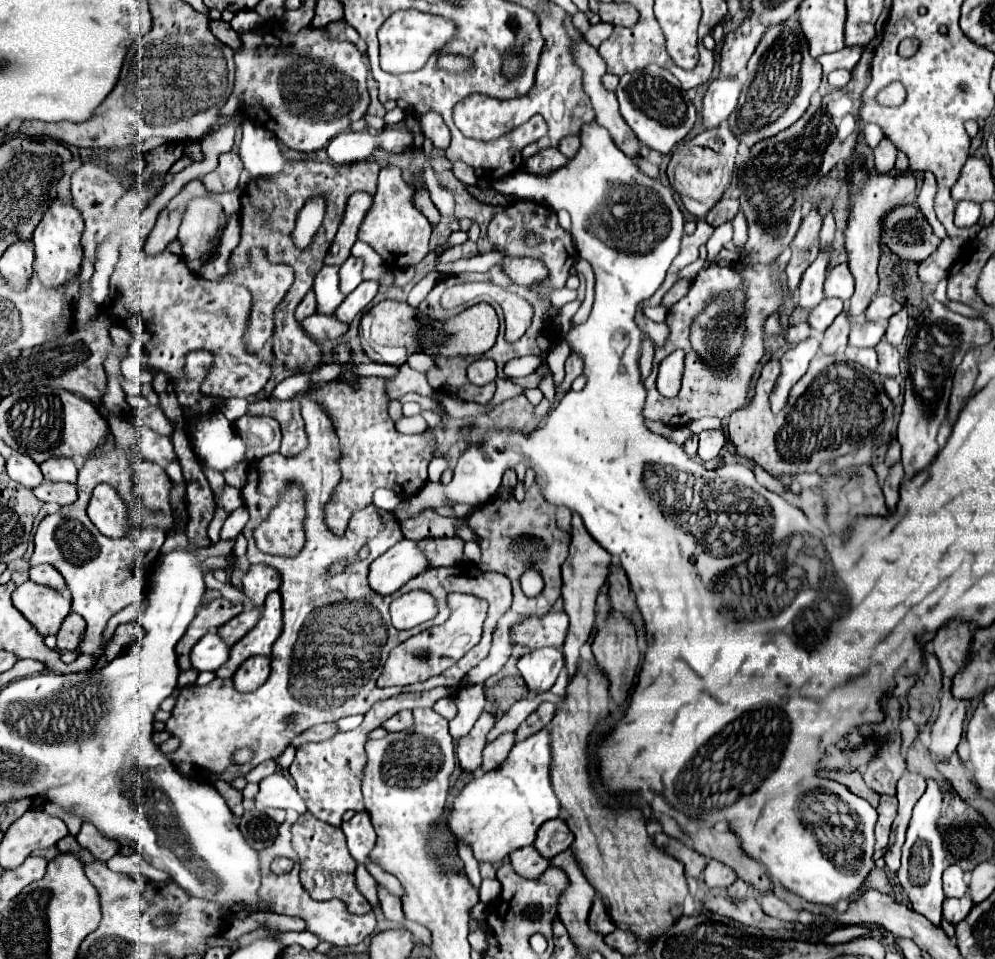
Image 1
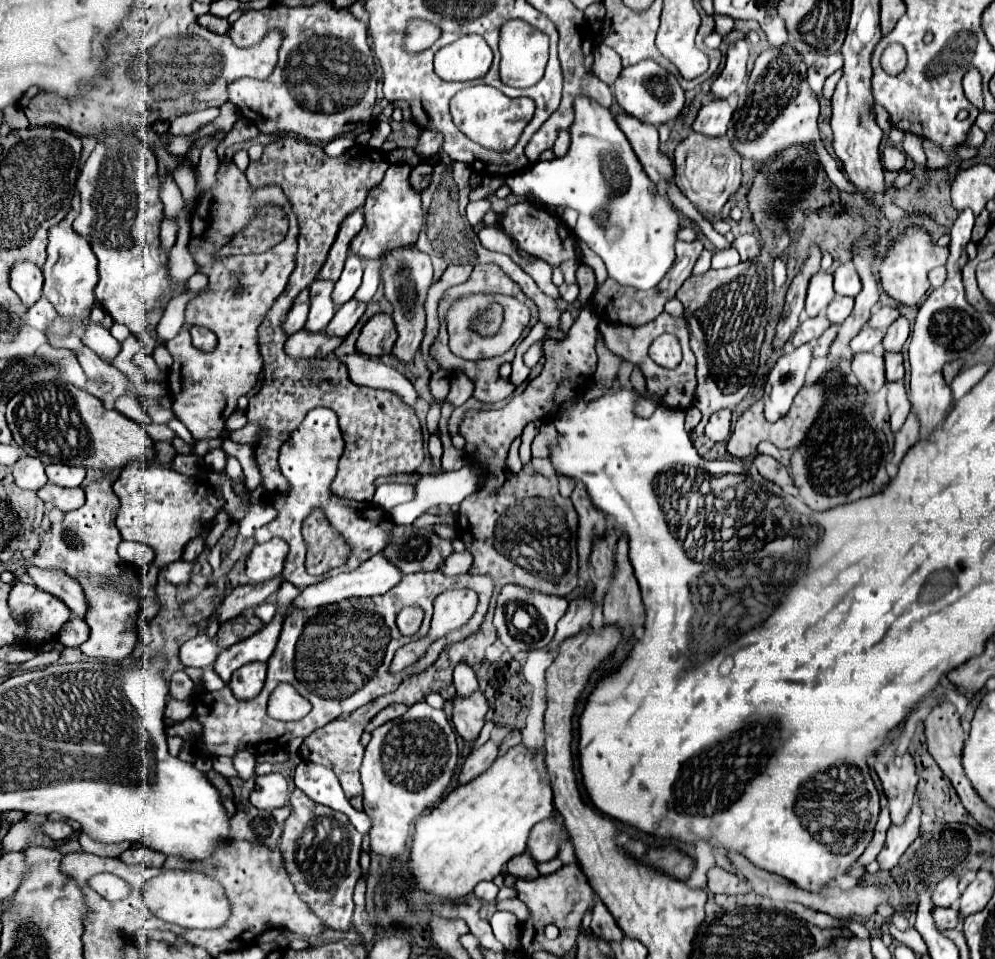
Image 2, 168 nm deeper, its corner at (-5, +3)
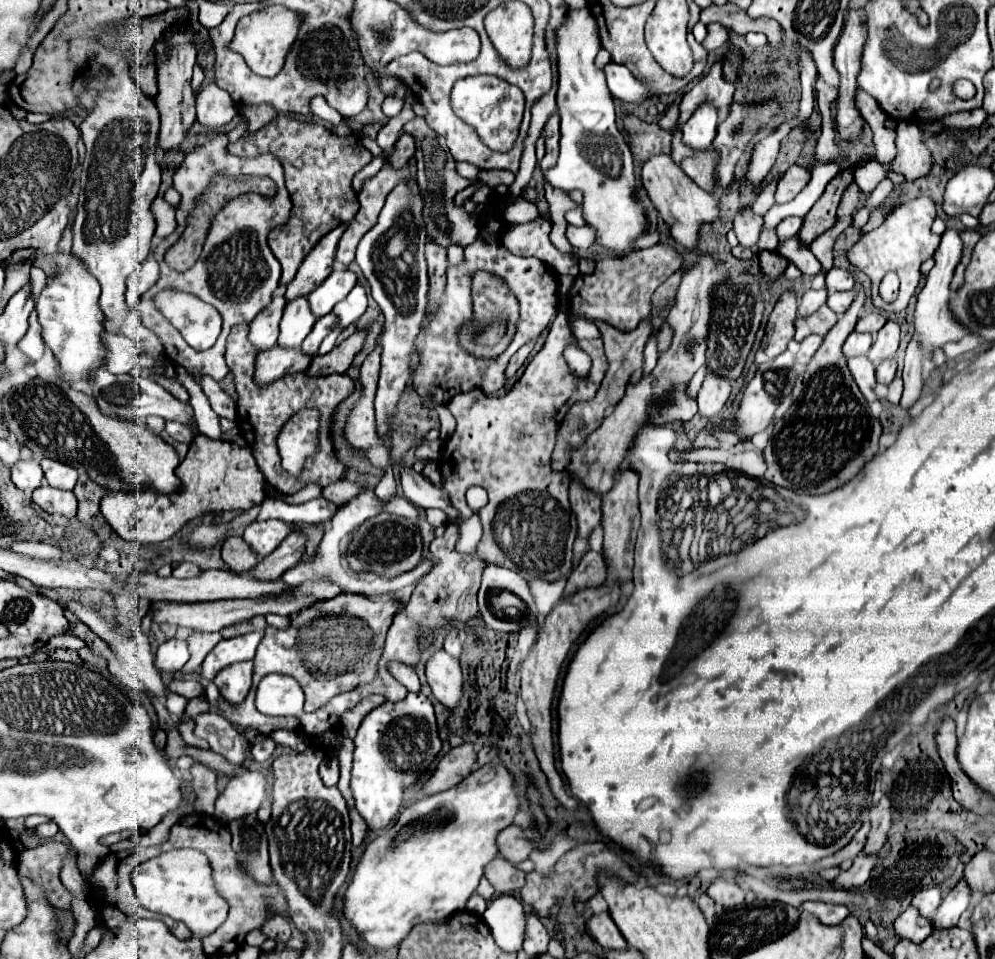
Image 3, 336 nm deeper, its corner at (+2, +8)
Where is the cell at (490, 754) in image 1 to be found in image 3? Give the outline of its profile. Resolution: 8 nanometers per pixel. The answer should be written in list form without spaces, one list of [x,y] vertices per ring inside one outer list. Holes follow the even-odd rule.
[[[464,743],[460,747],[450,749],[438,763],[436,771],[430,775],[430,779],[420,787],[422,795],[434,795],[440,791],[446,791],[454,785],[458,785],[462,779],[466,779],[472,773],[472,767],[476,765],[476,751],[472,743]]]

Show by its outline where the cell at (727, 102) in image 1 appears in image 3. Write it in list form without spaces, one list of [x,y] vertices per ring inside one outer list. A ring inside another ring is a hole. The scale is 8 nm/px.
[[[702,105],[696,113],[682,125],[682,141],[694,151],[704,151],[716,137],[716,109]]]

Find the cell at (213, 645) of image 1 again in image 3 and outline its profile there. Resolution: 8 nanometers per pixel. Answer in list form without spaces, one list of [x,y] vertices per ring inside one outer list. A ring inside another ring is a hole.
[[[180,639],[164,641],[156,651],[156,667],[166,673],[180,671],[188,659],[190,659],[188,645],[186,645],[186,641],[180,641]]]

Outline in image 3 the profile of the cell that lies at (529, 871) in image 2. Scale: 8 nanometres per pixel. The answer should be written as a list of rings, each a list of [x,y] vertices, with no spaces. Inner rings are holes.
[[[496,857],[484,867],[484,877],[490,881],[498,895],[516,893],[524,885],[524,873],[516,865],[506,863],[506,859]]]

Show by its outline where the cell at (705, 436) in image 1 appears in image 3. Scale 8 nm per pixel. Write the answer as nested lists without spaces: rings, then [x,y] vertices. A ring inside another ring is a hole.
[[[712,371],[706,373],[704,383],[698,391],[700,413],[706,417],[714,417],[716,413],[720,413],[728,397],[730,397],[730,381],[720,379],[720,375],[712,375]]]

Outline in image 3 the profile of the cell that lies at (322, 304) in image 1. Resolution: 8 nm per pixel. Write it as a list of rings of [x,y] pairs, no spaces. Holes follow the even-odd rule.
[[[298,297],[298,299],[290,301],[284,307],[284,315],[280,321],[278,345],[280,347],[300,347],[300,343],[310,333],[314,323],[316,323],[316,317],[308,309],[306,297]]]

